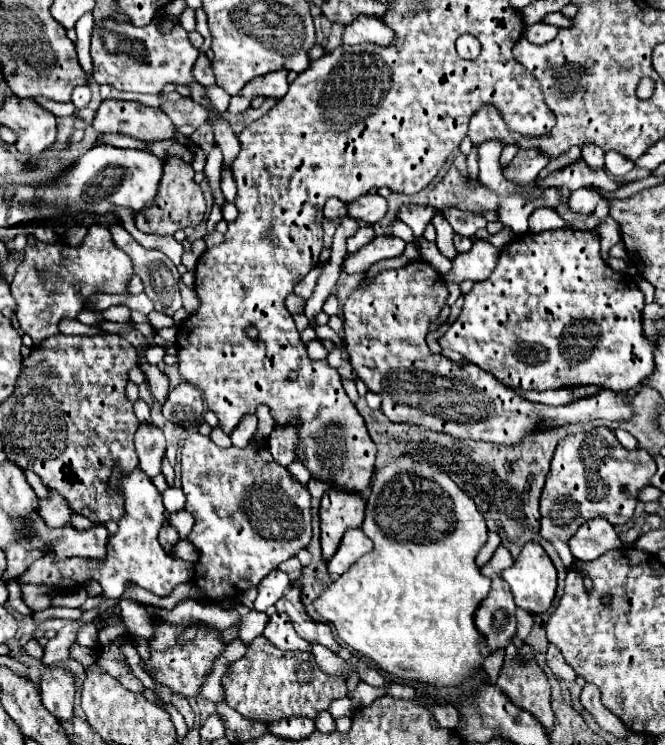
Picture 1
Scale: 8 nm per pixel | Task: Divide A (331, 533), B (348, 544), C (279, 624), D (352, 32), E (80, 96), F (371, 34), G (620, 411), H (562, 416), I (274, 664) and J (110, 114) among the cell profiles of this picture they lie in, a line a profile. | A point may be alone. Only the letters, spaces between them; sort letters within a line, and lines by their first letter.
A
B
C
D F
E
G H
I
J

